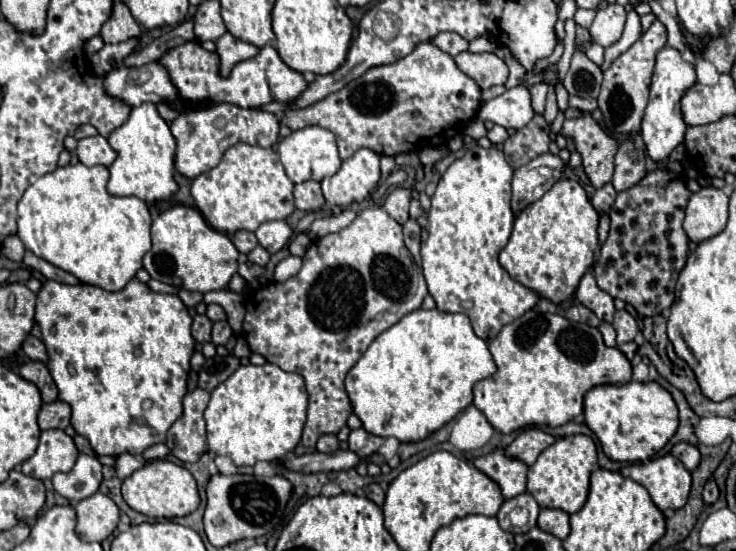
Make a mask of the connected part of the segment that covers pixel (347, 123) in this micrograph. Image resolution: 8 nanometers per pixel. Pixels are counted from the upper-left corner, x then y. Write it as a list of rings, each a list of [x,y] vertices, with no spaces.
[[[422,42],[406,58],[394,64],[370,68],[364,76],[346,84],[340,92],[328,94],[324,100],[308,108],[286,112],[282,116],[282,124],[286,124],[290,130],[300,130],[306,126],[320,126],[332,130],[342,160],[350,158],[360,148],[370,148],[378,154],[396,156],[400,152],[410,150],[418,152],[430,144],[432,146],[440,146],[442,142],[446,144],[446,140],[450,140],[458,132],[458,128],[460,132],[466,128],[466,122],[478,114],[478,108],[480,108],[478,84],[458,70],[450,54],[438,50],[432,42]]]

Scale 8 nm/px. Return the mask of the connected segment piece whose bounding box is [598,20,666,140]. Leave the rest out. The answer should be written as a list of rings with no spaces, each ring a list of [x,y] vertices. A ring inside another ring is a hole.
[[[654,20],[648,32],[634,42],[624,54],[620,54],[604,72],[604,82],[602,90],[598,96],[598,108],[602,110],[602,128],[616,140],[624,136],[632,136],[640,132],[640,122],[644,116],[644,108],[648,104],[648,86],[652,78],[652,68],[654,68],[654,58],[656,52],[666,46],[666,28],[660,20]]]

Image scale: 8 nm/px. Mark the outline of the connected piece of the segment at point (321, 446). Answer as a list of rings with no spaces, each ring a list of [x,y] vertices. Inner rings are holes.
[[[324,434],[320,436],[320,440],[316,442],[316,450],[318,452],[324,452],[324,454],[330,454],[334,450],[338,450],[338,438],[334,434]]]

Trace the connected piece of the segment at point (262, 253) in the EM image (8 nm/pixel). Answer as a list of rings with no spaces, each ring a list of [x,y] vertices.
[[[256,246],[256,248],[254,248],[250,254],[248,254],[248,260],[264,268],[264,266],[270,262],[270,254],[268,254],[268,252],[266,252],[262,246]]]

